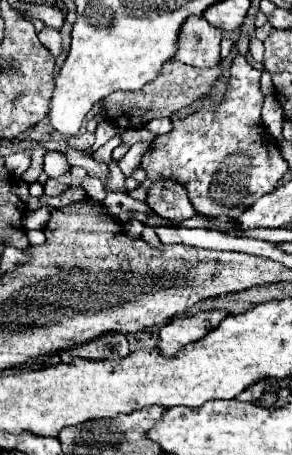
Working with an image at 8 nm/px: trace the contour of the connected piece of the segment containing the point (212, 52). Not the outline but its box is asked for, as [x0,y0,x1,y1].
[175,16,223,68]

